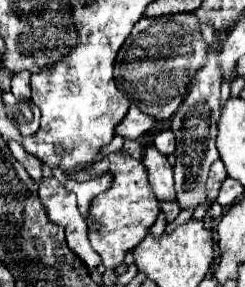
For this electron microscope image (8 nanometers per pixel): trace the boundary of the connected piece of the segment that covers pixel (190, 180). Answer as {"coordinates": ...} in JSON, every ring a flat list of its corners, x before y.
{"coordinates":[[213,50,207,56,205,66,195,74,195,80,171,118,171,130,177,140,175,148,175,190,177,190,177,200,181,204,181,210,195,210,199,204,207,200,207,190,205,190,205,180,211,164,219,158,217,146,215,146,215,136,217,136,217,118,219,118,219,88,221,88,221,72,219,72,219,50]]}

